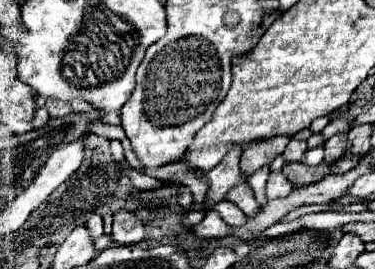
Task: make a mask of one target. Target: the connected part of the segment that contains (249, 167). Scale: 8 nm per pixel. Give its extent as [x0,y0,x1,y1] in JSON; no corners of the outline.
[240,138,290,180]

